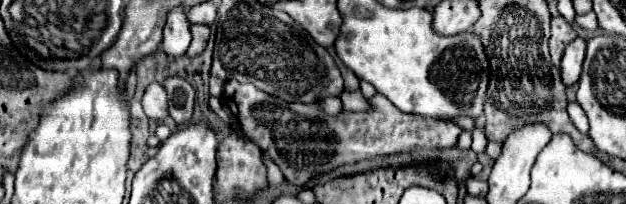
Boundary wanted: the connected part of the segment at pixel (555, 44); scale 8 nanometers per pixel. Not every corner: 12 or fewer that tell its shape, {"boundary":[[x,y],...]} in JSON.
{"boundary":[[563,17],[551,19],[551,61],[559,67],[565,47],[575,37]]}

